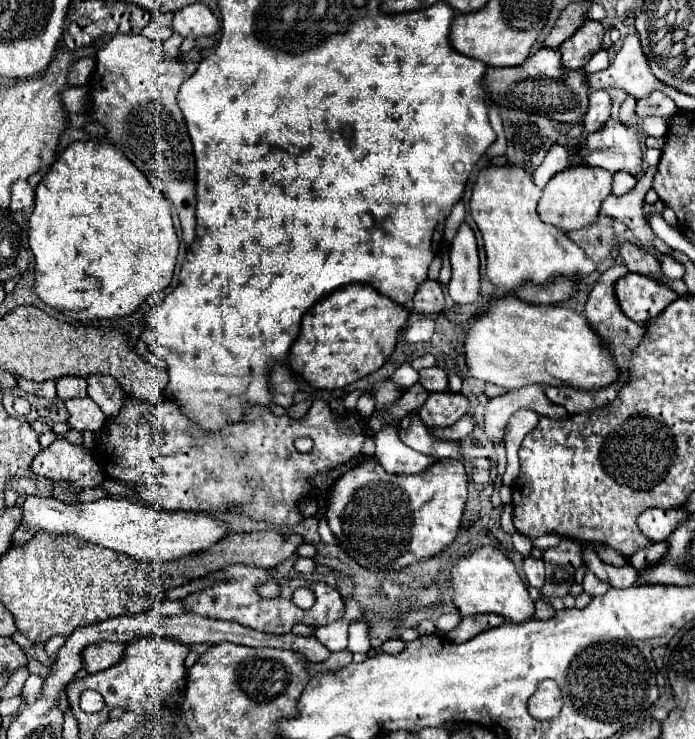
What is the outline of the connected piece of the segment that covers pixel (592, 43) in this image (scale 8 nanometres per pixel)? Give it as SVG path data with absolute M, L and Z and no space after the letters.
M587 21L581 29L567 39L559 51L563 55L563 67L567 69L583 69L585 63L603 47L605 27L599 21Z

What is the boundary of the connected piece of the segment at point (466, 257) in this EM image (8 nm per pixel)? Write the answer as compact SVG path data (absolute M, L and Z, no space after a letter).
M461 223L451 243L453 275L447 285L451 299L457 305L473 303L479 295L479 253L475 233L467 223Z

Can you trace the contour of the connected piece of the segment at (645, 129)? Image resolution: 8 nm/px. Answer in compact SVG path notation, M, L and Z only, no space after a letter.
M643 117L641 119L641 133L645 137L665 137L667 123L661 117Z

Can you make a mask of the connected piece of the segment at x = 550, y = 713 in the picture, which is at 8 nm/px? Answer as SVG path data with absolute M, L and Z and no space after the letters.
M553 681L539 683L537 693L529 699L529 713L539 721L553 719L561 711L561 689Z

